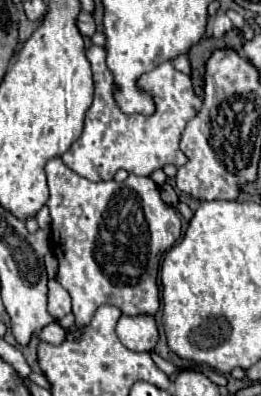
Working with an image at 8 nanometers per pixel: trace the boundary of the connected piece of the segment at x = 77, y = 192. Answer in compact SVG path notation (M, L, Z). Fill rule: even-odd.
M53 157L47 167L49 201L51 211L51 251L59 261L57 283L65 287L73 299L75 325L85 327L97 307L117 305L125 315L155 315L159 309L159 285L157 273L161 255L171 249L181 235L181 219L171 205L165 205L159 195L159 187L151 177L129 175L125 181L89 181L71 171L59 157Z

